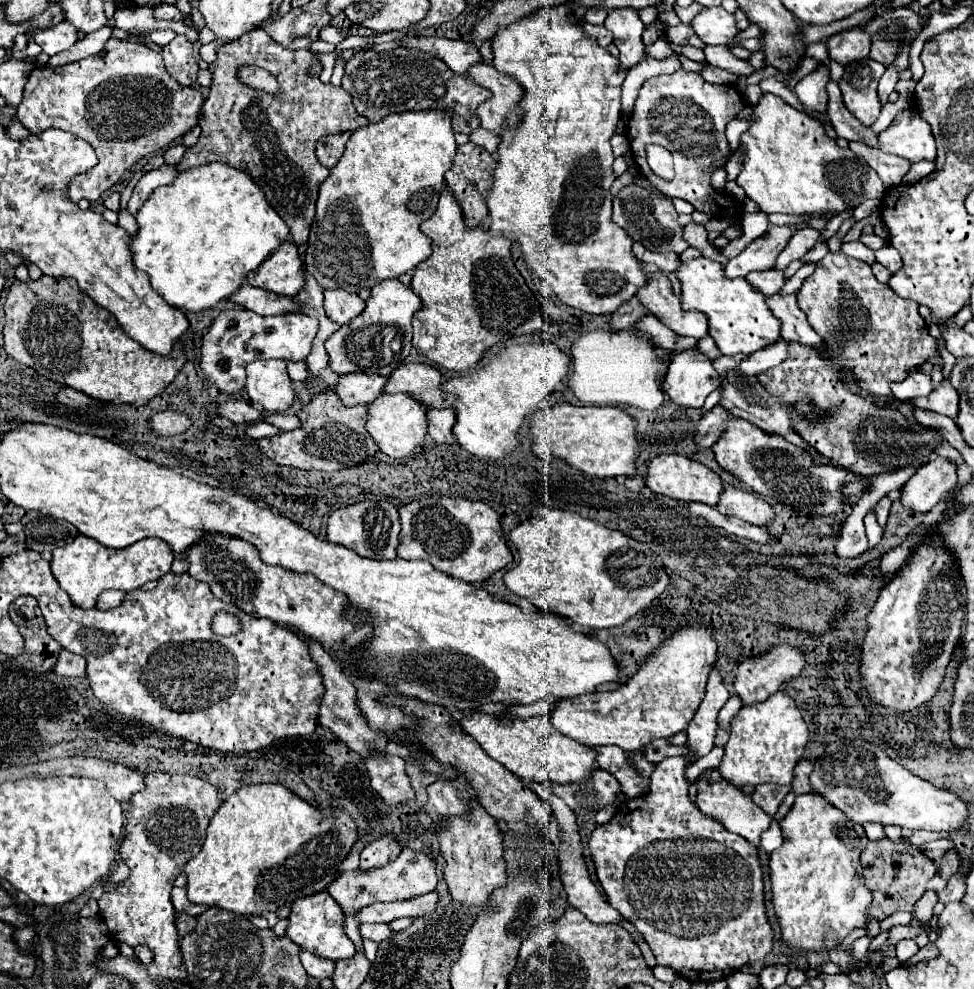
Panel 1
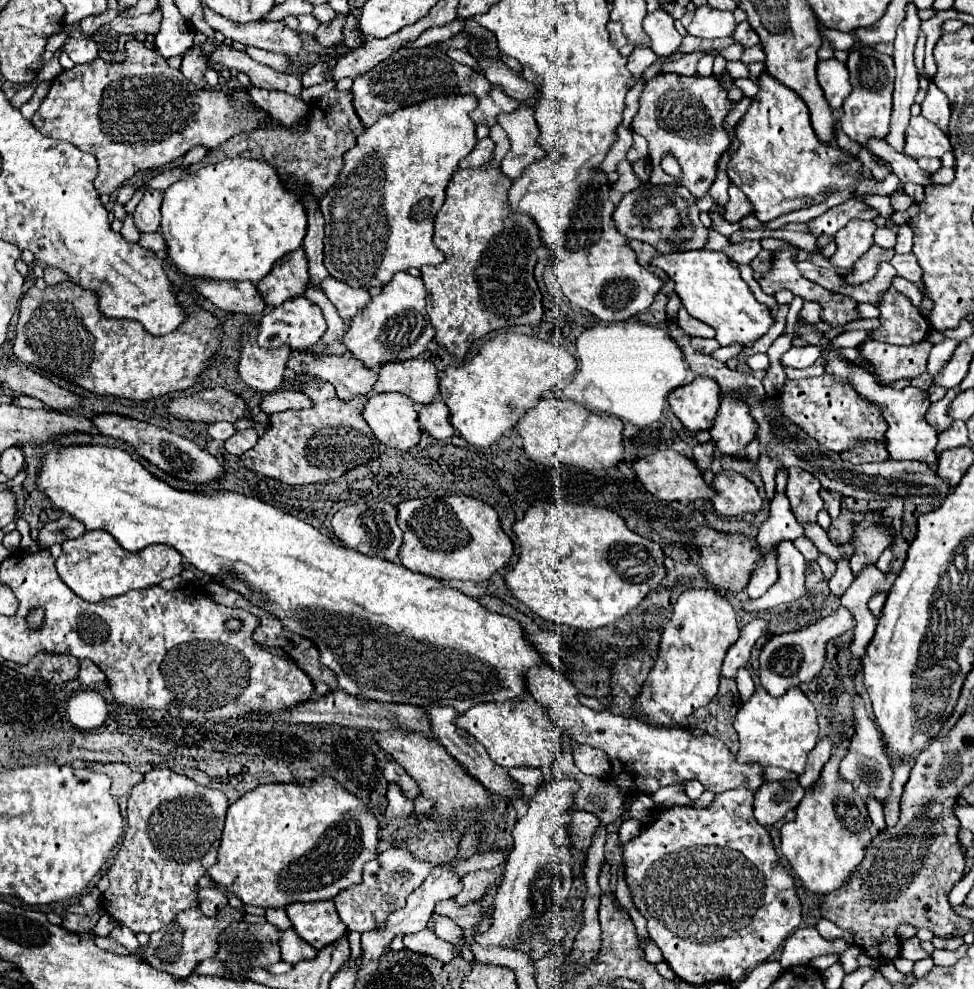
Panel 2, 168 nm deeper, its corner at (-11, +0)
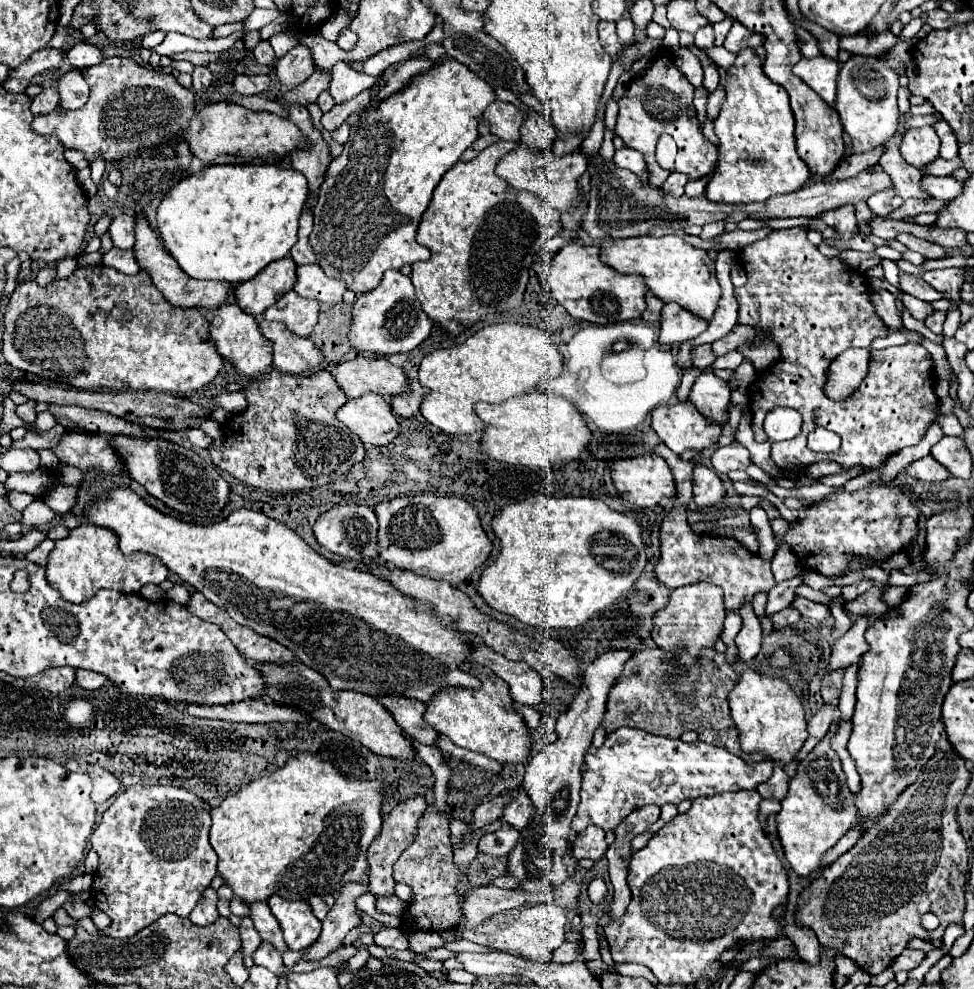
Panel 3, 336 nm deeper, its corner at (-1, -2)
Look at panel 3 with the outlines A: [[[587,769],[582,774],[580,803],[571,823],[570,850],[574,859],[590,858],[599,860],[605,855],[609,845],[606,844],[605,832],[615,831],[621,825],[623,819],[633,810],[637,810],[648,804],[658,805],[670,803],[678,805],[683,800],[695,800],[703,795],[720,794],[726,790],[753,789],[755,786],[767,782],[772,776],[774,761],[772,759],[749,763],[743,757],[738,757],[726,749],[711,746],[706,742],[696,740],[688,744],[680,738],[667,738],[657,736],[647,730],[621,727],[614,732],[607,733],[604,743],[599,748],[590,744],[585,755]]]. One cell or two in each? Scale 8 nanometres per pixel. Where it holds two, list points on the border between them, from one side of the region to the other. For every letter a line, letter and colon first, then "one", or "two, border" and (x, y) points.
A: two, border (605, 831), (598, 825), (588, 824), (572, 836)

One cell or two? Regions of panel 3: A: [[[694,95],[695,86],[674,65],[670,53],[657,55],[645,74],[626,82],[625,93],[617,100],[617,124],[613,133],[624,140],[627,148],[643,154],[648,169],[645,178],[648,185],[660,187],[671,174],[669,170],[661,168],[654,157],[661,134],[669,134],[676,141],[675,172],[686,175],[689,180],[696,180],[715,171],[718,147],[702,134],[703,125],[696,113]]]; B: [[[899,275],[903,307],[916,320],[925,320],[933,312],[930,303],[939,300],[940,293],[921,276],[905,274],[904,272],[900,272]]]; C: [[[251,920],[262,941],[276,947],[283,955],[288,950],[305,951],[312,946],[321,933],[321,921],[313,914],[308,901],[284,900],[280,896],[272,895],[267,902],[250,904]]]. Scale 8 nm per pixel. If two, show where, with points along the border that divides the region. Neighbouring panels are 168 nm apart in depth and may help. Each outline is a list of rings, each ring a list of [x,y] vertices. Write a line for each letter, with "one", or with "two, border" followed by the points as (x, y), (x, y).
A: one
B: two, border (902, 293), (908, 293), (929, 303)
C: two, border (267, 902), (269, 910), (278, 922), (282, 932), (282, 939), (290, 949)

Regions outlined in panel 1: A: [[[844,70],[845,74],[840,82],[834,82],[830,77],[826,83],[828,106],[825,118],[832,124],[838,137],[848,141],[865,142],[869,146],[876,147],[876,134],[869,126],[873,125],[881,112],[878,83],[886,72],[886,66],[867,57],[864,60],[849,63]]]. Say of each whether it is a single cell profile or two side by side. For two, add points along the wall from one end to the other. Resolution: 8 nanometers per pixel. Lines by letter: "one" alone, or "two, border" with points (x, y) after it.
A: two, border (838, 82), (844, 105), (860, 122), (868, 127)

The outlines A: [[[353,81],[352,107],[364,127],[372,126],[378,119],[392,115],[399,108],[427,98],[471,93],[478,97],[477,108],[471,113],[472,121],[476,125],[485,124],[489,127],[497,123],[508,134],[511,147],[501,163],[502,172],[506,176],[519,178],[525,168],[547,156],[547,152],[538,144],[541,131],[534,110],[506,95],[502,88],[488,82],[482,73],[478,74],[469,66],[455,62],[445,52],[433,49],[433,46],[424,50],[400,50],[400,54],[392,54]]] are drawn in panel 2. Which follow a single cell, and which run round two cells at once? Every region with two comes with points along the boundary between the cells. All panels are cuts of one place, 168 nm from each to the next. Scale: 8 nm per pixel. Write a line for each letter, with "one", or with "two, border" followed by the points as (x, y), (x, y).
A: two, border (520, 103), (513, 111), (501, 114), (497, 118), (497, 123)

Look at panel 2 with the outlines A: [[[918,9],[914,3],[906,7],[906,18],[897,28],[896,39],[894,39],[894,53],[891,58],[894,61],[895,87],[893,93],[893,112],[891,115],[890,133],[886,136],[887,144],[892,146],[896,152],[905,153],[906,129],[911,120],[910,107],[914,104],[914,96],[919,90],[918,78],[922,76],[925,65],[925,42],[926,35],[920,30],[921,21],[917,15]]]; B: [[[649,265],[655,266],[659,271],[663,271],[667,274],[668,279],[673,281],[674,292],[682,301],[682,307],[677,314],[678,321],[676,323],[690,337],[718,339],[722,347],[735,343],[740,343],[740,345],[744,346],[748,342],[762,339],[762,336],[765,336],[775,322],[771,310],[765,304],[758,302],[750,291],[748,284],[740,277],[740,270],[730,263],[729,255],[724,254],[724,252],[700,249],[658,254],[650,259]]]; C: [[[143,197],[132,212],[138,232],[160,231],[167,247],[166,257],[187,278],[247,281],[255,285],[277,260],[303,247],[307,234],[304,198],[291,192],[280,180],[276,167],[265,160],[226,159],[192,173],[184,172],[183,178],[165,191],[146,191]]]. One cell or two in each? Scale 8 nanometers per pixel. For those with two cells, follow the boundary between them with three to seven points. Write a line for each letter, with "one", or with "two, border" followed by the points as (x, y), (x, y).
A: two, border (920, 30), (913, 46), (913, 64), (919, 76)
B: two, border (682, 307), (692, 316), (707, 323), (715, 332), (715, 338)
C: two, border (163, 191), (160, 205), (160, 230)

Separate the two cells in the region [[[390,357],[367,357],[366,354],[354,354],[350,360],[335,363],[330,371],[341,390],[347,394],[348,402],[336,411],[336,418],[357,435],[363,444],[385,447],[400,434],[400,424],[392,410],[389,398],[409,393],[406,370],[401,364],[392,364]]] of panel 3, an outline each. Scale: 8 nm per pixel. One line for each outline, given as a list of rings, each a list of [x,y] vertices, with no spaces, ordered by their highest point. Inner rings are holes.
[[[354,354],[350,360],[335,363],[330,371],[348,399],[370,392],[387,398],[409,393],[409,375],[400,363],[392,364],[391,360],[390,357]]]
[[[373,392],[348,399],[336,418],[357,435],[363,444],[385,447],[400,434],[400,424],[389,398]]]

